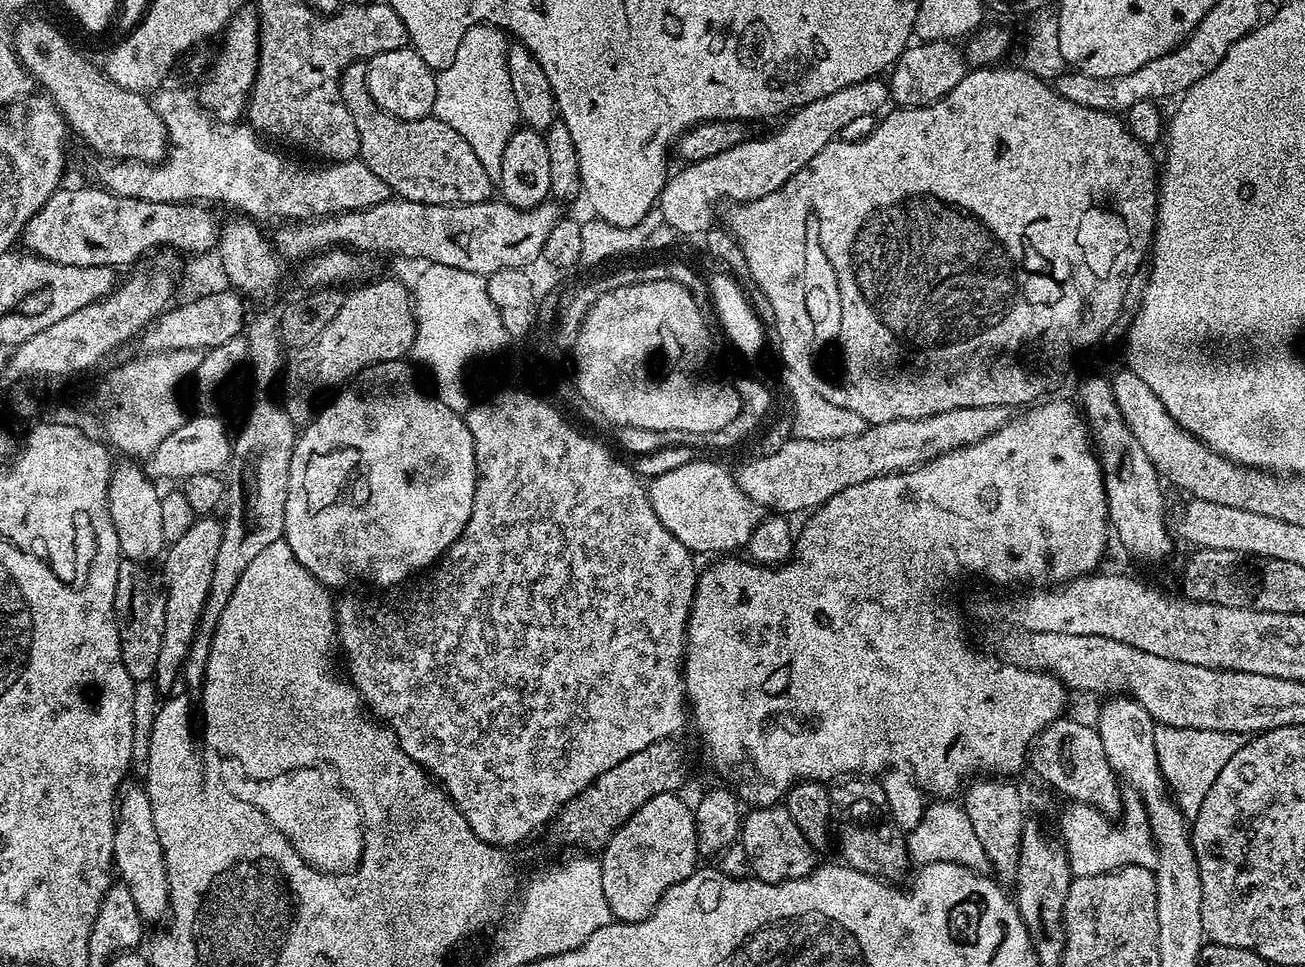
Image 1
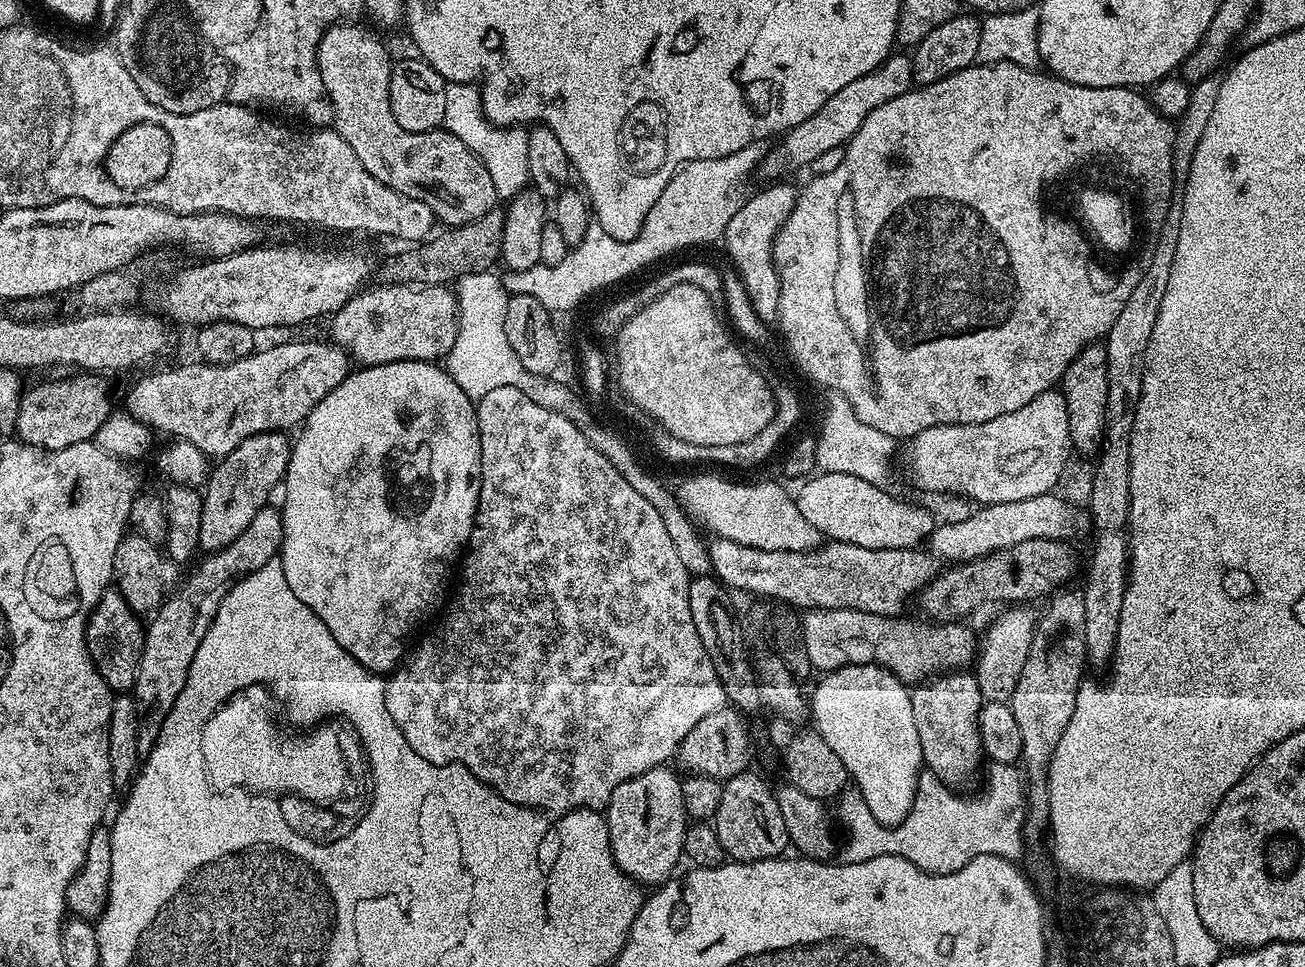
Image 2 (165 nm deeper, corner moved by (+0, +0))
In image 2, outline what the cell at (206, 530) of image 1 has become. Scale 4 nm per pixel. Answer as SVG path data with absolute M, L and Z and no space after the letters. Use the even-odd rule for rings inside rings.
M283 431L260 432L242 441L230 454L219 457L211 465L202 488L201 525L198 526L198 548L201 553L211 554L230 546L250 522L254 514L269 503L268 495L281 487L288 458L292 453L290 440Z

